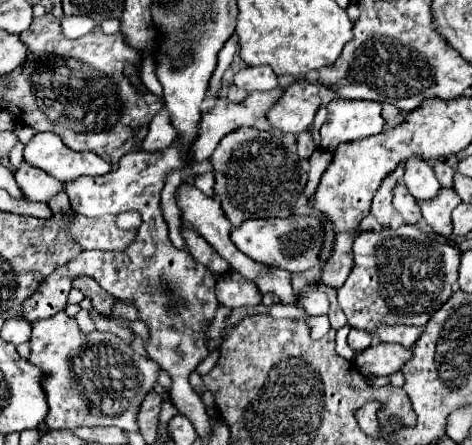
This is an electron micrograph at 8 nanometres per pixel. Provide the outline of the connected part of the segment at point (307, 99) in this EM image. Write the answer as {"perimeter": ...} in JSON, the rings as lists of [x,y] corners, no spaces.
{"perimeter":[[[295,81],[283,91],[277,105],[269,109],[267,121],[283,133],[297,135],[309,129],[319,105],[319,85],[311,81]]]}

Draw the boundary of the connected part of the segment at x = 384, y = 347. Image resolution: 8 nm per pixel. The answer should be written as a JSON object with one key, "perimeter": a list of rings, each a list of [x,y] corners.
{"perimeter":[[[373,343],[361,351],[361,355],[355,359],[355,367],[363,375],[383,377],[397,373],[411,357],[411,349],[405,349],[397,343]]]}

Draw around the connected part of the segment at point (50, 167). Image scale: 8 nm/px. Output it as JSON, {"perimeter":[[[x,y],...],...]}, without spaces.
{"perimeter":[[[37,133],[23,151],[23,159],[37,167],[43,169],[45,173],[53,175],[59,181],[75,181],[77,177],[83,175],[105,175],[113,167],[97,157],[95,153],[79,153],[69,149],[59,135],[55,133]]]}

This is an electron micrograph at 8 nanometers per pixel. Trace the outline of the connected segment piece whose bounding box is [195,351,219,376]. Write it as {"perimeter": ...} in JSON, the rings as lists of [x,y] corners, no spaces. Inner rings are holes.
{"perimeter":[[[213,351],[211,355],[207,355],[207,357],[199,363],[199,367],[196,367],[195,372],[202,376],[205,375],[205,373],[209,373],[211,367],[217,363],[217,359],[219,359],[219,351]]]}

